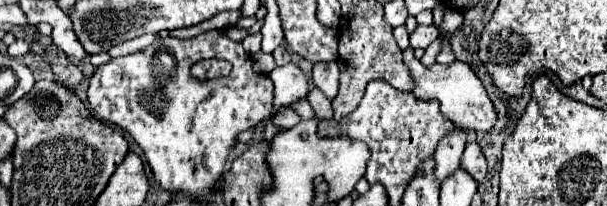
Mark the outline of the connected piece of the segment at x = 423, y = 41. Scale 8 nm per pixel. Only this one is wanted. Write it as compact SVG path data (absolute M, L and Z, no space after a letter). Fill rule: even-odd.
M417 25L417 29L411 33L411 47L425 49L437 37L439 37L439 31L435 25Z

